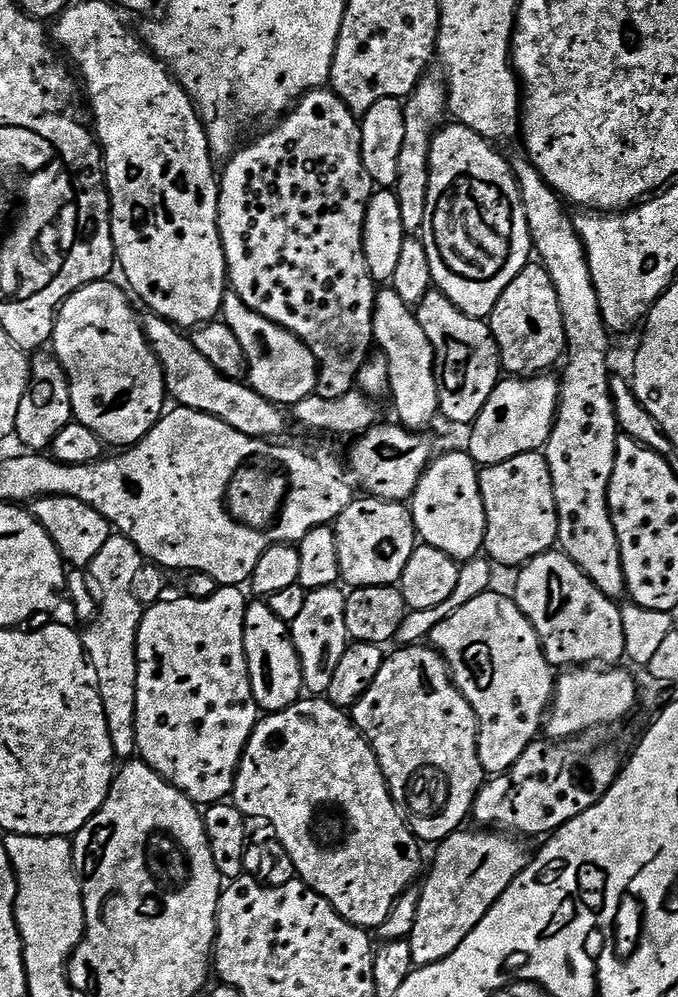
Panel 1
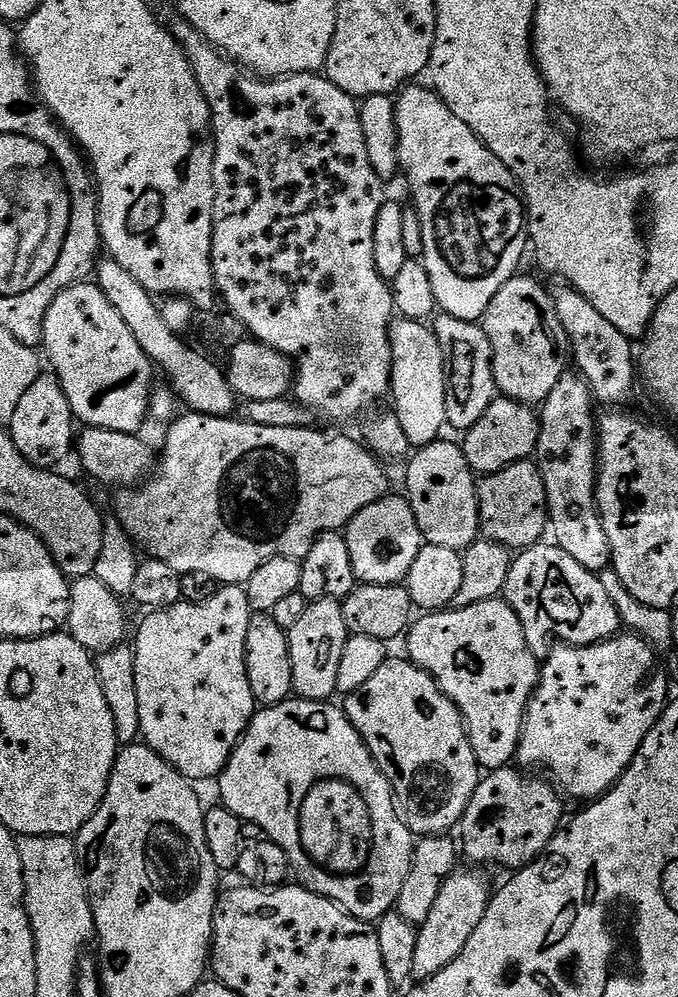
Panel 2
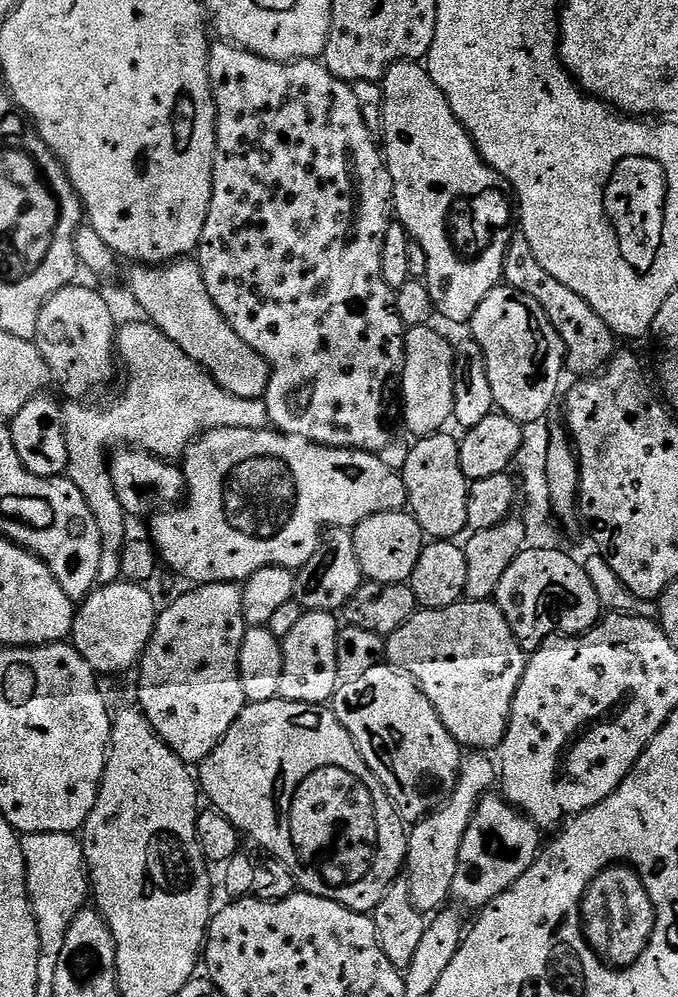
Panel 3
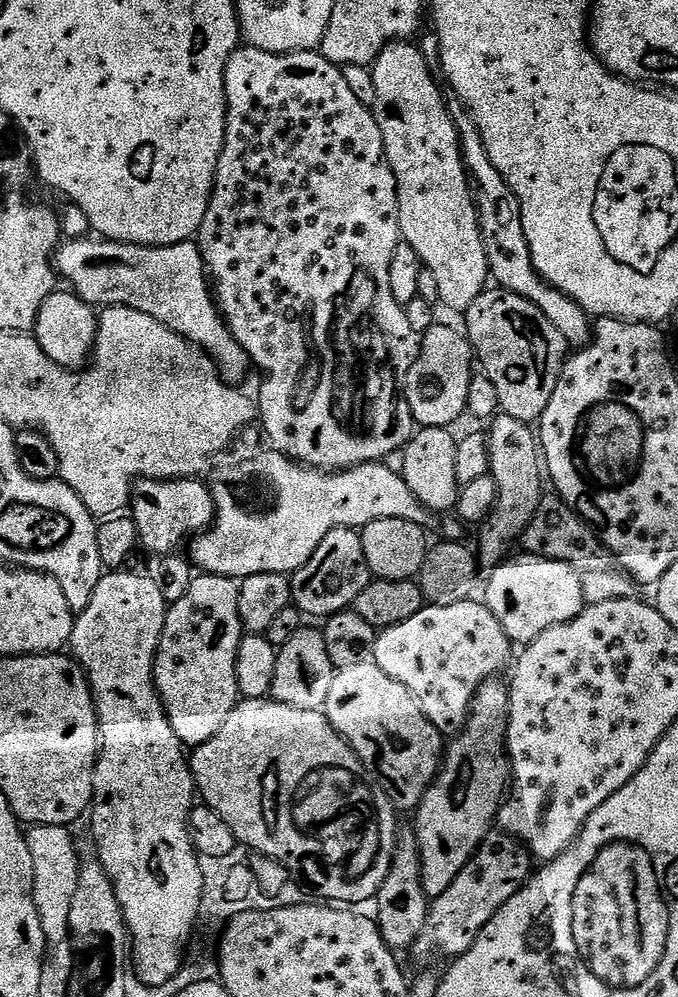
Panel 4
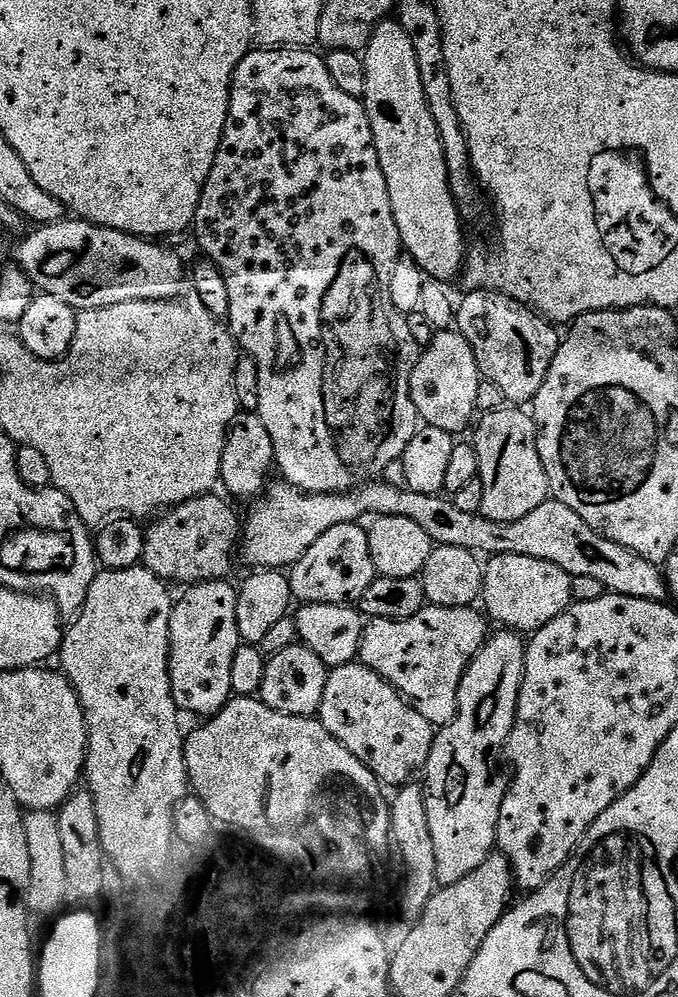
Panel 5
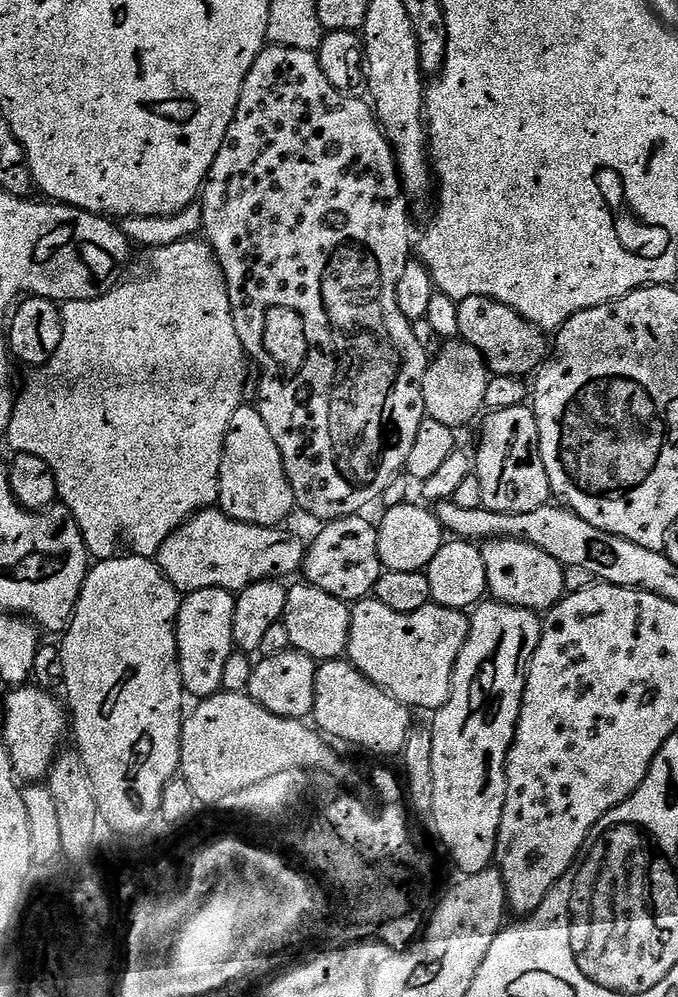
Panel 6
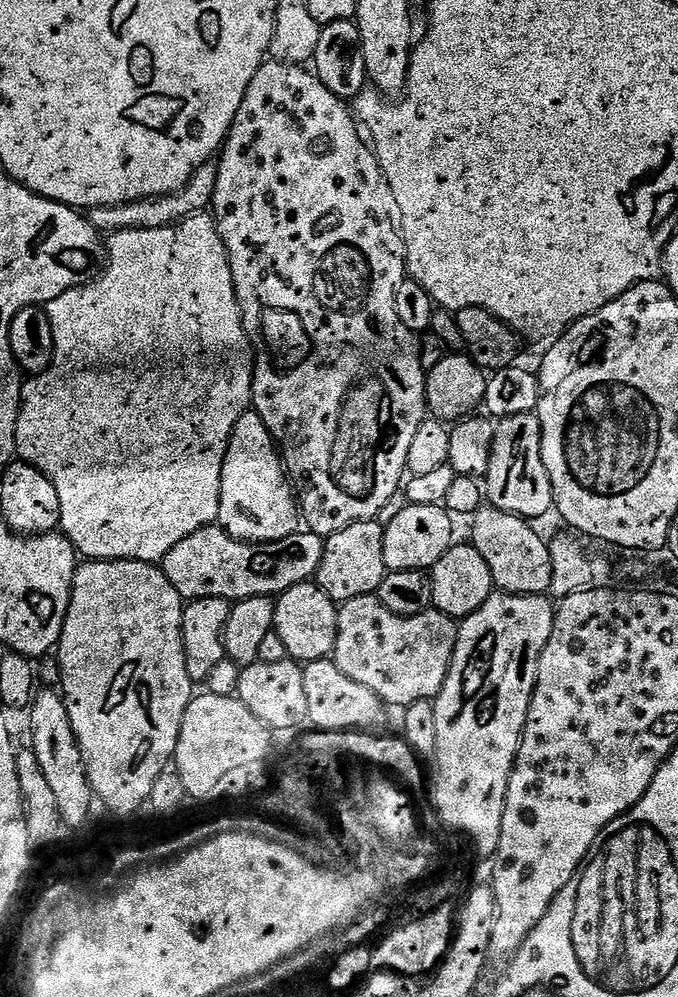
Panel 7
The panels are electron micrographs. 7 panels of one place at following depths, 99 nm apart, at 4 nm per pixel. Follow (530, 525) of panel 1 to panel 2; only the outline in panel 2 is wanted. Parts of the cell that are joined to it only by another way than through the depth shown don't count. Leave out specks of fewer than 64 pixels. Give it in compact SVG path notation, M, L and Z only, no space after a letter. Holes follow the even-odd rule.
M531 459L519 460L497 472L489 472L479 481L480 531L483 539L523 550L545 539L550 528L546 486L540 468Z

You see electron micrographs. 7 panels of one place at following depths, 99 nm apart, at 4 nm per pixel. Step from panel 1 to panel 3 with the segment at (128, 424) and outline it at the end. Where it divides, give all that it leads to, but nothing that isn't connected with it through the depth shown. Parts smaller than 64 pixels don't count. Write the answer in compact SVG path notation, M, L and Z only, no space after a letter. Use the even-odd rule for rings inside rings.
M69 286L58 290L42 306L42 314L38 318L38 330L34 341L36 348L48 367L48 375L68 398L84 398L87 392L100 388L112 376L112 360L117 359L116 333L118 323L112 317L112 308L92 288L76 288Z

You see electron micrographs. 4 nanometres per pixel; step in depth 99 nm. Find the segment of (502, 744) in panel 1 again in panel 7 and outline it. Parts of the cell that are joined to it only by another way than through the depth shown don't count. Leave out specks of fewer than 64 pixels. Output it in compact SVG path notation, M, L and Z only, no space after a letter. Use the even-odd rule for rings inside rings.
M376 594L339 605L334 653L338 670L354 682L374 690L388 706L432 700L444 685L454 644L451 639L439 640L435 626L424 619L394 614Z

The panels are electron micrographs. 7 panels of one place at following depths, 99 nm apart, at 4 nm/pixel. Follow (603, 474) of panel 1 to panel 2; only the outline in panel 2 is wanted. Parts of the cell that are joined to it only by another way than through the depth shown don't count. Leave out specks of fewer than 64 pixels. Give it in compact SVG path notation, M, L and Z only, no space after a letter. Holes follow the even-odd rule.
M579 375L562 377L538 412L540 433L534 463L540 468L546 486L550 532L556 535L556 547L566 550L578 566L586 566L586 570L599 574L609 567L612 551L596 508L598 420L595 415L592 417L592 406L592 392Z

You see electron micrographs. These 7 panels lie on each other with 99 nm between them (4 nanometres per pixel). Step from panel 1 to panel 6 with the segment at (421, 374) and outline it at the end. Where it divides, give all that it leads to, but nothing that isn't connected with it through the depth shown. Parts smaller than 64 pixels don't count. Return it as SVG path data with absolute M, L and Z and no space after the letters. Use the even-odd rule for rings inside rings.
M448 342L424 371L424 411L429 417L442 422L448 428L460 430L476 415L485 411L486 386L490 379L488 366L477 348L463 342Z

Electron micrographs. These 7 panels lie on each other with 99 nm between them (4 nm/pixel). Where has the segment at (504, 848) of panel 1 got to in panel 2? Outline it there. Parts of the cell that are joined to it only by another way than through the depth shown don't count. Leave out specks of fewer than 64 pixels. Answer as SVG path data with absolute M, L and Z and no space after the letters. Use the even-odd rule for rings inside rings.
M457 870L448 875L442 890L438 890L438 898L430 910L430 918L419 925L418 946L414 946L413 981L426 981L450 966L450 962L454 962L454 958L462 954L466 942L470 942L470 934L474 934L478 922L482 922L488 909L488 901L492 899L494 892L491 887L488 889L488 880L480 873L483 871L468 871L472 872Z

